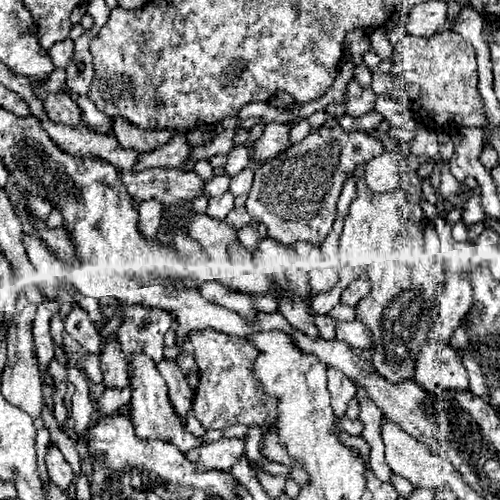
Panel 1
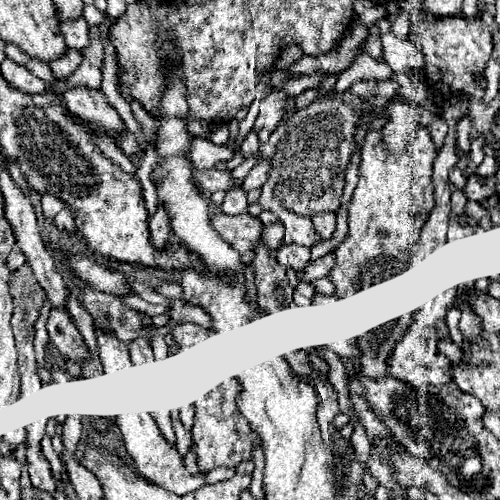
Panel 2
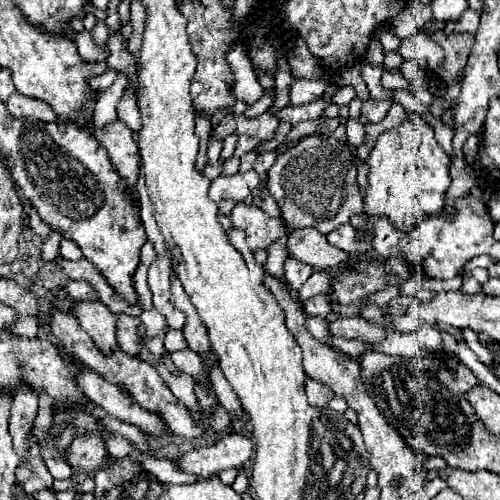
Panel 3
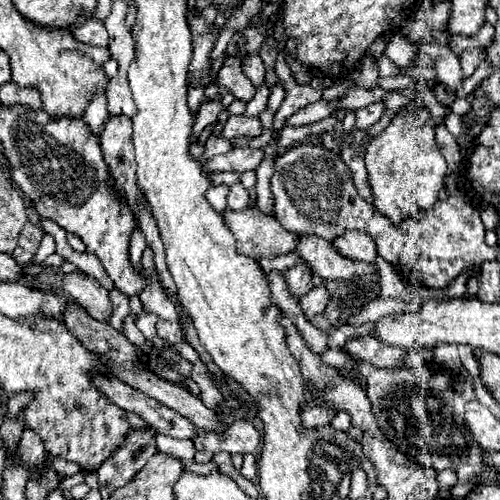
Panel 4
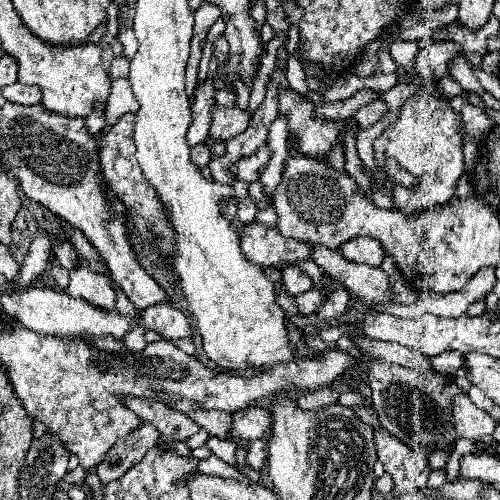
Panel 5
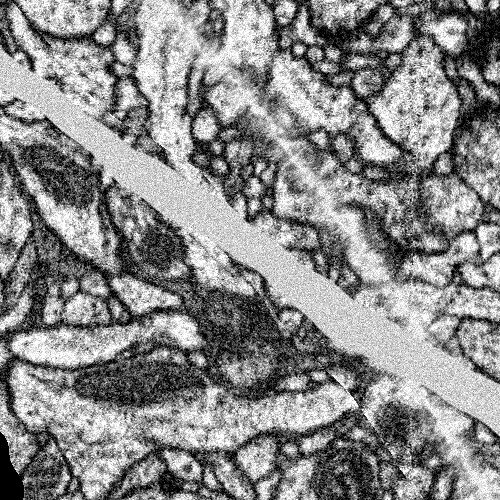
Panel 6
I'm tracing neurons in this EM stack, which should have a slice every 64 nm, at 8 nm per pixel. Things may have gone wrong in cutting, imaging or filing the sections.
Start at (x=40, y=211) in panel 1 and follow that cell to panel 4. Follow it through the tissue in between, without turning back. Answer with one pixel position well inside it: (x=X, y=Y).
(x=47, y=247)

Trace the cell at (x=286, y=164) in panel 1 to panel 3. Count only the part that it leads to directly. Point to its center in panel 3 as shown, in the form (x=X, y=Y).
(x=314, y=182)

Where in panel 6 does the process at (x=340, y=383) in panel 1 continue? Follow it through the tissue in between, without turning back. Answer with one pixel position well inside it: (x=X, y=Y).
(x=320, y=440)

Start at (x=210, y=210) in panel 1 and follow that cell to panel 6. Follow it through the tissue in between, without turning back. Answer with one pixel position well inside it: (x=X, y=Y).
(x=254, y=188)

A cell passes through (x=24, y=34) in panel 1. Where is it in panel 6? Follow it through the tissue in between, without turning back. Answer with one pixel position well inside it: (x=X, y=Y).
(x=78, y=70)

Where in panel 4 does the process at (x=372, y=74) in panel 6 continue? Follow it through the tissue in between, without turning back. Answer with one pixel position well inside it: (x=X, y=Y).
(x=367, y=116)

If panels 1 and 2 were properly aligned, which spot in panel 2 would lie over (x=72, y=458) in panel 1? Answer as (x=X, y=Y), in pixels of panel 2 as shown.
(x=59, y=483)

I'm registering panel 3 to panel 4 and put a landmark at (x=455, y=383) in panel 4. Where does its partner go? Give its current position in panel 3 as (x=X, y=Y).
(x=451, y=367)

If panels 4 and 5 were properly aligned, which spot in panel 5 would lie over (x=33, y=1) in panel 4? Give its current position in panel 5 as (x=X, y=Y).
(x=40, y=11)

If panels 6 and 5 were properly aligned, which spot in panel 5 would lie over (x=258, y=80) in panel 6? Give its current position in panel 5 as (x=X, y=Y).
(x=260, y=101)

